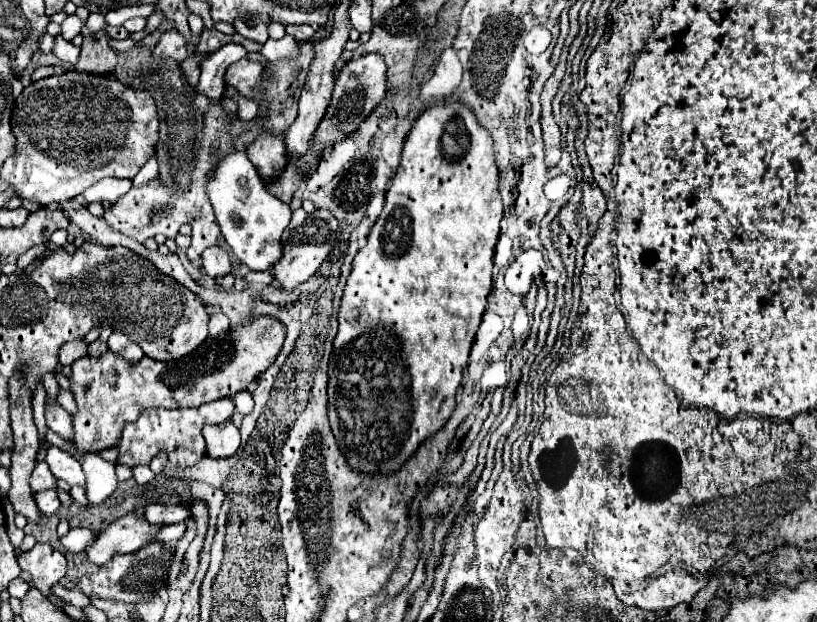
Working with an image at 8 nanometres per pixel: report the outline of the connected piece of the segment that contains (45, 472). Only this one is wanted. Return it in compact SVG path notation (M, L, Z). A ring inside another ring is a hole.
M37 461L33 467L33 475L29 479L29 485L33 487L33 493L43 491L43 489L55 489L55 477L49 471L45 461Z

